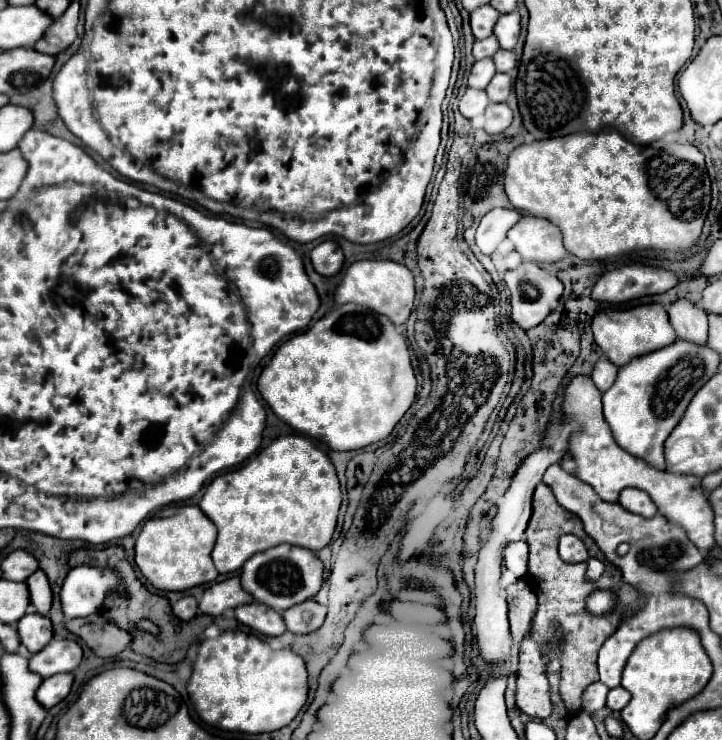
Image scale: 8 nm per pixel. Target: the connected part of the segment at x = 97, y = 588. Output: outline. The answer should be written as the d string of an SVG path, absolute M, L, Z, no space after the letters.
M75 567L63 583L63 613L67 619L87 617L99 611L109 591L119 589L121 579L111 569Z

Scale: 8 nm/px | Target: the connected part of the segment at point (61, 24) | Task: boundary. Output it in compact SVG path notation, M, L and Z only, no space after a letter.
M71 1L69 9L53 21L53 25L47 29L43 39L35 43L35 49L47 55L59 55L65 51L75 39L77 39L77 23L79 23L79 1Z

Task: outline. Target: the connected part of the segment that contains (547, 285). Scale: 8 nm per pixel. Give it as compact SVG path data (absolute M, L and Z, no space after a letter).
M521 263L517 269L505 273L505 283L511 291L511 319L519 323L525 331L539 325L559 303L559 297L563 293L563 283L549 275L545 269L541 269L537 263Z

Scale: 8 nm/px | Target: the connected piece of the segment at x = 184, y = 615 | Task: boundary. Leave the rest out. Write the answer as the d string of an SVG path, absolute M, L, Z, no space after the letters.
M181 597L181 599L173 605L173 613L175 613L181 621L193 619L195 613L197 613L197 599L195 599L195 597Z

